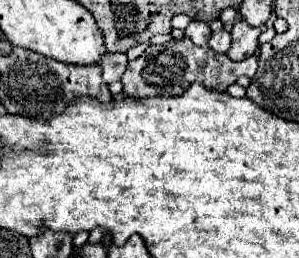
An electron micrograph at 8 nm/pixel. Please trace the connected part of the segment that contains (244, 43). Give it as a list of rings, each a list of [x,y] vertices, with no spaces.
[[[236,21],[232,27],[232,45],[228,49],[228,57],[232,61],[240,61],[250,57],[256,47],[258,47],[258,35],[266,29],[266,25],[262,25],[260,29],[250,29],[250,25],[244,25],[244,21]]]

